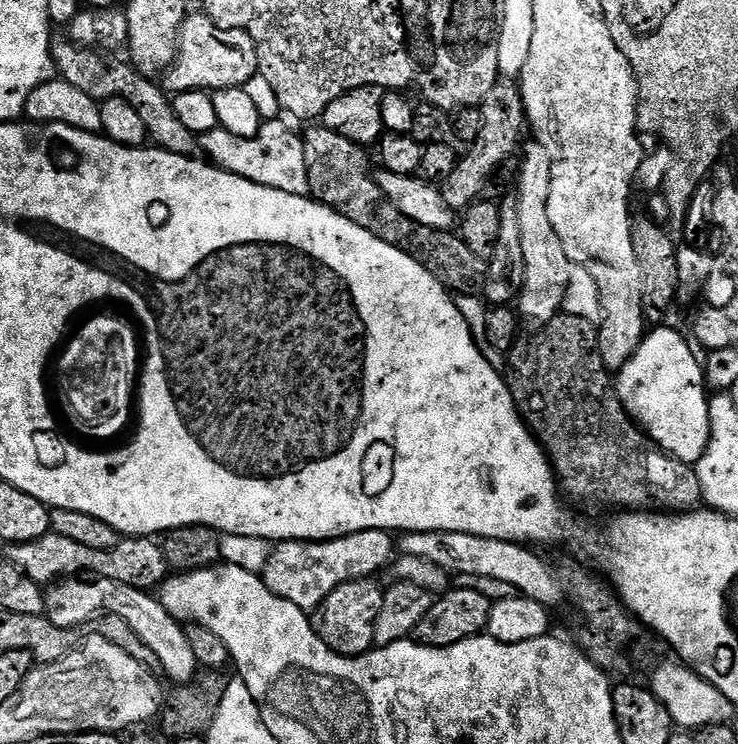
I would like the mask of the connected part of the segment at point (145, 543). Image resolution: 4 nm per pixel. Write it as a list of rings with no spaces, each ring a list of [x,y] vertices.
[[[49,531],[48,535],[34,542],[7,545],[6,551],[8,551],[6,552],[8,561],[19,572],[26,574],[35,584],[41,586],[52,586],[65,578],[91,574],[102,580],[122,582],[126,586],[156,590],[170,575],[163,547],[155,539],[146,536],[129,536],[121,539],[120,544],[114,546],[114,550],[89,550],[79,542],[73,542],[70,538],[62,538]]]

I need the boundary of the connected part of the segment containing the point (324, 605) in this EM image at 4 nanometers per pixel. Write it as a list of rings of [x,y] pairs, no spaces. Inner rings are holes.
[[[375,579],[351,580],[330,593],[310,613],[312,629],[322,638],[330,650],[339,656],[361,656],[374,647],[374,622],[378,622],[378,610],[382,610],[385,589],[376,585]]]

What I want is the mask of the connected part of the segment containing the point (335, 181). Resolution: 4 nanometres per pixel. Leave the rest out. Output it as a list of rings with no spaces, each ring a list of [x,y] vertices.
[[[323,126],[312,128],[308,133],[304,132],[302,137],[305,146],[306,174],[309,178],[311,199],[318,204],[326,205],[327,208],[334,209],[346,218],[350,218],[350,222],[361,224],[363,228],[373,232],[382,242],[392,244],[398,250],[410,254],[410,258],[421,261],[424,268],[430,270],[430,274],[434,274],[434,278],[438,278],[440,285],[447,288],[449,293],[457,294],[456,292],[472,292],[475,288],[476,291],[483,289],[489,267],[486,261],[478,258],[478,254],[473,254],[470,251],[470,246],[466,246],[466,242],[462,242],[455,231],[443,232],[442,230],[427,228],[403,216],[377,186],[374,168],[368,165],[368,156],[364,153],[367,151],[361,145],[350,142],[346,138],[342,138],[342,134],[334,134],[334,130]]]

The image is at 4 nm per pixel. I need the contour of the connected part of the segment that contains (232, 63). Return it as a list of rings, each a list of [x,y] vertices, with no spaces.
[[[206,14],[189,15],[180,27],[176,61],[164,73],[162,84],[169,93],[244,88],[258,76],[258,54],[248,32],[219,28]]]

